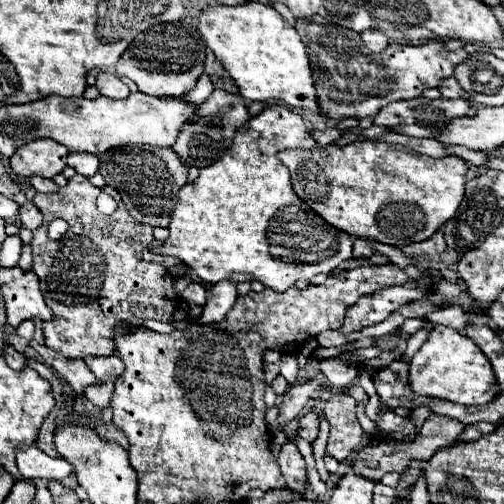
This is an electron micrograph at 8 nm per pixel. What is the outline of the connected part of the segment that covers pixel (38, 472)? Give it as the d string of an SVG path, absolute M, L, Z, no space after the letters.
M37 445L19 447L17 449L17 465L25 479L45 477L45 479L61 481L73 473L73 467L65 459L61 459L61 457L53 459L47 453L43 453Z

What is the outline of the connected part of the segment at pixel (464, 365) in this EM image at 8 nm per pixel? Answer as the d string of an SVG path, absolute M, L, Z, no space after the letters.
M437 325L411 359L409 387L421 397L437 397L461 405L485 405L499 395L499 385L489 359L469 337L447 325Z

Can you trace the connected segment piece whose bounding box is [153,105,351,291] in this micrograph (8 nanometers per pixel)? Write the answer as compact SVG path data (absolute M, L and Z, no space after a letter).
M271 105L267 109L263 109L257 117L249 119L245 123L245 127L241 127L241 131L237 131L235 139L233 139L233 145L227 149L227 153L213 165L205 167L199 171L199 177L193 181L193 183L187 183L185 187L181 187L179 191L179 199L177 199L177 205L175 205L175 211L171 215L171 223L169 223L169 239L161 245L161 247L155 247L153 251L159 253L159 255L169 255L169 257L175 257L179 259L181 263L189 265L201 279L209 281L209 283L219 283L219 281L233 281L233 283L241 283L241 281L261 281L265 287L271 287L271 289L277 289L277 291L285 291L289 285L295 285L297 279L311 279L319 273L325 273L329 275L331 271L335 271L339 267L339 263L351 259L351 237L343 231L335 231L335 227L327 225L315 211L311 211L297 195L295 191L291 189L291 181L289 181L289 171L287 167L277 159L277 153L283 151L283 149L289 149L289 147L315 147L317 143L313 141L313 137L309 135L309 129L305 127L303 123L303 117L289 111L287 107L281 107L281 105Z

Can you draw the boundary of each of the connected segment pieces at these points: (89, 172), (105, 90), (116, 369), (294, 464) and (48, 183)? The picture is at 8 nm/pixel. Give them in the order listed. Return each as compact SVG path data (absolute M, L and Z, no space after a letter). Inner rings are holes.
M71 153L69 155L69 167L73 167L77 173L81 173L85 177L93 177L99 171L99 157L97 155Z
M101 73L97 77L95 87L103 97L109 97L109 99L125 99L131 93L129 87L117 75L109 75L109 73Z
M117 355L111 357L87 357L87 367L97 375L99 381L115 381L117 375L123 371L123 361Z
M287 441L281 447L279 465L281 465L281 473L287 481L287 489L303 495L307 491L307 473L305 473L305 461L303 461L301 453L297 451L297 445Z
M33 175L33 177L29 177L29 183L31 183L31 187L35 187L35 191L39 191L39 193L55 193L55 191L57 191L57 185L55 185L51 179L45 179L45 177Z

